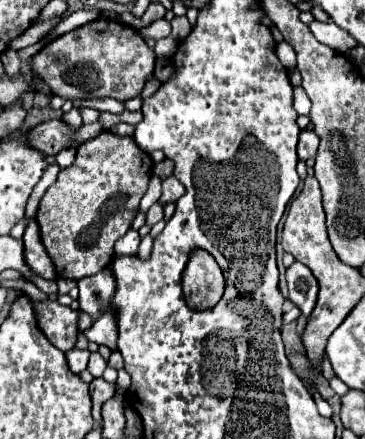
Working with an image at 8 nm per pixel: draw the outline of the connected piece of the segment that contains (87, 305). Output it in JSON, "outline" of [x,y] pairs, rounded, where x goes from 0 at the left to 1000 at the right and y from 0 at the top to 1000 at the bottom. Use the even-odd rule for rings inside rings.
{"outline":[[[290,604],[274,622],[252,626],[252,631],[230,631],[214,640],[214,658],[219,658],[219,704],[230,713],[241,713],[252,722],[252,731],[263,731],[279,713],[274,704],[285,704],[285,695],[296,695],[296,677],[307,677],[307,667],[318,667],[318,640],[307,640],[307,613],[301,604]]]}

